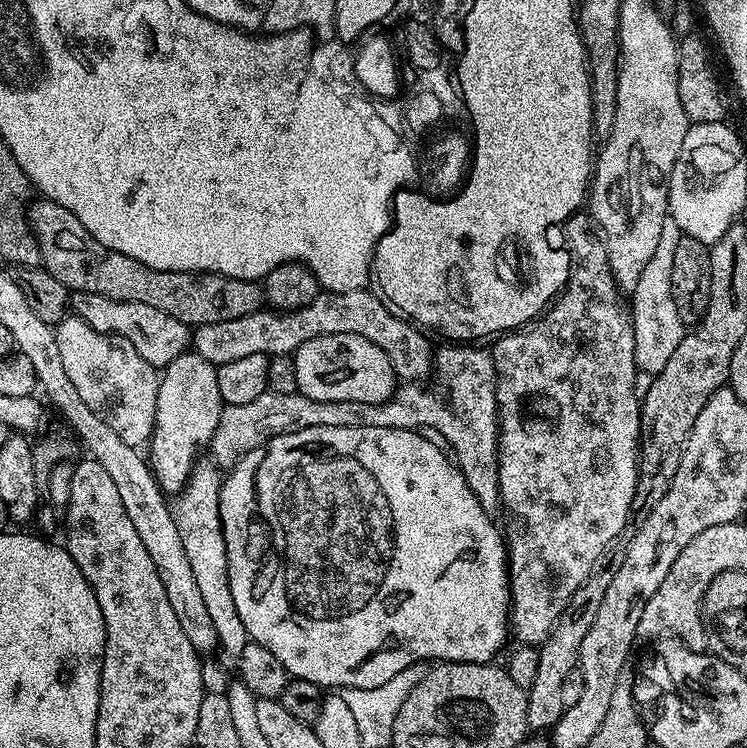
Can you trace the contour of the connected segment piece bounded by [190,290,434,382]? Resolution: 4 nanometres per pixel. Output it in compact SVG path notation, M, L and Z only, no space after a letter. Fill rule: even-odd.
M322 290L310 306L302 306L293 312L261 310L230 322L201 324L191 333L190 344L195 352L206 358L206 362L219 366L237 358L246 358L249 354L262 354L269 358L286 356L310 342L310 338L326 334L358 334L366 338L366 342L374 342L374 346L390 358L390 366L394 366L401 381L424 382L427 376L433 375L434 347L427 340L429 337L413 321L393 311L372 290L350 290L346 294Z

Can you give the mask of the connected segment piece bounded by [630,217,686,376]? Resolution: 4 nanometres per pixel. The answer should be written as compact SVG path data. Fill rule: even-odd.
M671 217L664 220L653 257L646 262L638 283L630 294L630 310L634 326L634 358L637 371L653 376L660 373L669 362L674 350L684 337L686 325L678 314L674 303L673 287L670 286L670 273L673 266L674 247L681 238L680 227Z

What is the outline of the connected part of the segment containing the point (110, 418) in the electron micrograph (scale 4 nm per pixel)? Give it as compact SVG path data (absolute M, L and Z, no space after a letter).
M75 314L65 315L54 331L66 374L70 382L74 382L74 390L78 390L78 398L82 398L82 402L86 402L92 413L102 418L122 442L135 448L147 445L156 421L158 369L146 362L126 338L94 330Z

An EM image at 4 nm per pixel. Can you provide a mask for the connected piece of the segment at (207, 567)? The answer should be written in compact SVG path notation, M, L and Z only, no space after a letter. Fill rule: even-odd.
M197 466L192 469L183 491L177 497L177 504L174 504L174 515L186 558L189 559L198 590L206 601L206 610L214 623L219 651L222 650L223 656L234 662L239 659L248 639L234 607L233 595L230 594L228 559L220 514L222 472L219 467L211 467Z

